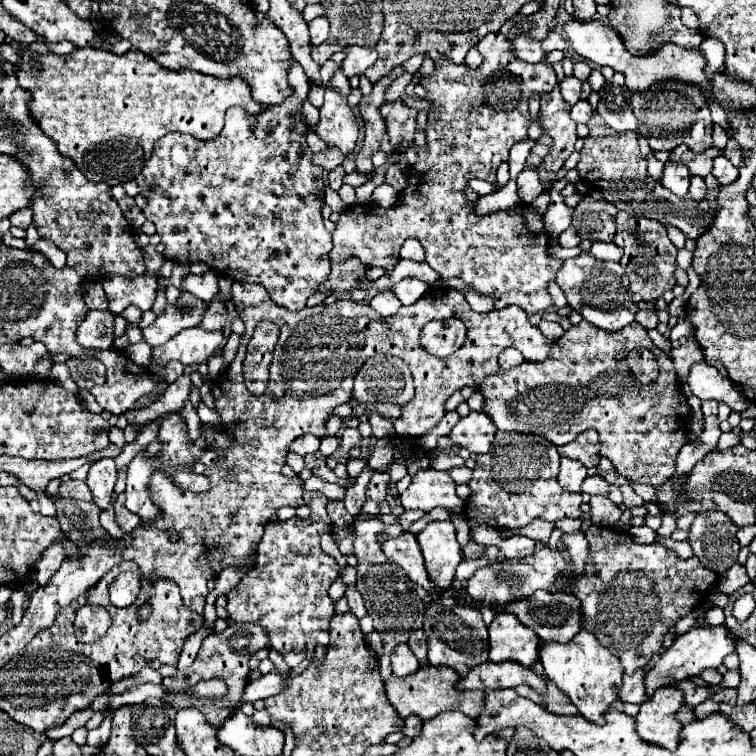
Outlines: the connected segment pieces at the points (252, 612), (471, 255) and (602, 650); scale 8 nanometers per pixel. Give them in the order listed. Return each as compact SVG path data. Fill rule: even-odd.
M312 510L312 514L306 520L292 518L286 522L268 522L264 530L264 538L258 544L258 564L252 568L244 578L238 582L236 588L232 588L228 596L226 610L230 612L234 622L252 622L262 628L266 628L270 648L280 652L282 656L292 652L306 652L312 644L328 644L328 622L334 616L334 602L328 596L328 588L338 576L338 564L332 556L324 554L320 548L320 534L330 532L330 518L324 510Z
M500 32L484 36L476 46L484 58L480 68L466 68L466 64L456 66L450 60L446 60L446 56L440 56L434 74L420 80L420 84L428 88L426 98L434 102L434 112L432 118L428 116L428 126L426 126L428 150L424 154L424 150L416 148L418 162L408 170L408 188L400 192L396 206L380 208L376 204L358 204L346 208L340 214L336 228L332 232L334 246L328 256L330 260L336 262L342 262L350 256L358 256L362 264L382 266L390 272L394 264L400 260L398 252L402 242L406 238L418 238L426 250L426 262L430 264L432 270L440 274L442 280L460 278L464 284L468 284L468 288L476 290L478 294L490 296L496 308L506 308L510 304L516 304L528 314L542 314L554 304L550 294L546 292L546 282L554 280L560 268L560 262L546 254L548 236L542 218L536 212L532 212L532 208L528 206L522 206L520 210L476 216L472 212L472 202L464 198L464 190L470 178L496 182L496 170L500 162L508 160L508 150L512 148L512 144L528 138L530 96L538 92L538 88L552 90L556 86L556 74L552 66L544 62L540 64L528 64L520 60L506 62L508 60L506 46L510 46L510 42Z
M582 630L574 636L574 640L560 644L550 642L542 644L540 662L544 666L546 678L554 682L564 694L570 696L570 700L578 706L580 714L588 720L602 720L604 712L610 710L610 706L618 700L618 692L622 688L622 662L618 656L610 652L610 648L602 646L596 636L592 636L588 630Z

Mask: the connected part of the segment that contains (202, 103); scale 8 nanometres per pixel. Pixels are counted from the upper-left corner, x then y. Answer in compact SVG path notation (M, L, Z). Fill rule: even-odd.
M76 48L68 56L56 56L52 52L38 56L30 50L20 54L22 62L18 64L16 76L20 86L32 94L32 116L42 130L56 140L58 152L72 158L78 170L92 182L116 186L134 180L146 160L152 156L154 142L168 132L184 132L198 140L216 138L224 126L224 112L230 106L242 106L250 114L264 112L262 104L250 100L250 88L238 76L216 78L198 74L194 70L168 70L138 50L130 50L122 56L98 48ZM32 60L38 60L40 66L36 66Z

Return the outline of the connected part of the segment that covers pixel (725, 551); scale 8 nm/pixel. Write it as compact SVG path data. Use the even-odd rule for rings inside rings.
M702 512L690 526L688 538L700 562L724 574L738 558L740 544L736 540L736 524L722 512Z

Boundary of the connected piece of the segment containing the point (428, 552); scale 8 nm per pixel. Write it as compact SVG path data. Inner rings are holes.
M450 520L430 522L416 538L426 560L430 580L434 580L434 586L440 590L448 588L456 566L462 562L462 550L456 542L454 524Z

